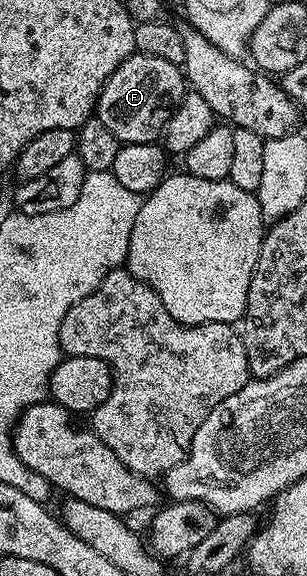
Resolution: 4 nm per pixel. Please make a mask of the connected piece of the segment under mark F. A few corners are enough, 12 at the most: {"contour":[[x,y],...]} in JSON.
{"contour":[[132,54],[100,88],[97,116],[120,145],[153,144],[185,73]]}

